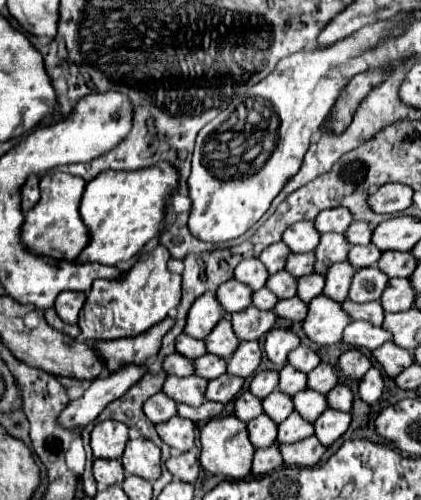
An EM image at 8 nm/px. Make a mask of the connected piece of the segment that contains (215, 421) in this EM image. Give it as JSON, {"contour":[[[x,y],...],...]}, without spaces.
{"contour":[[[234,416],[212,418],[200,432],[200,464],[210,474],[220,474],[232,480],[242,480],[250,474],[254,446],[248,440],[246,424]]]}

